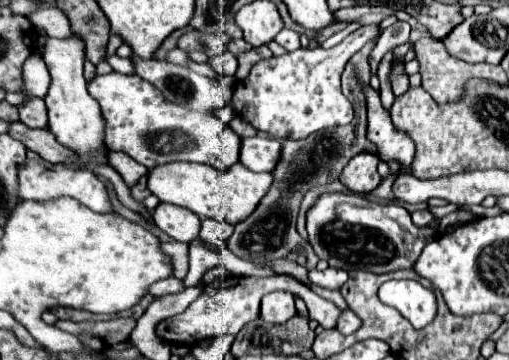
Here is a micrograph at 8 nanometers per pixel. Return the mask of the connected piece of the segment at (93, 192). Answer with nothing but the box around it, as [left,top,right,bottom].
[20,160,112,212]

